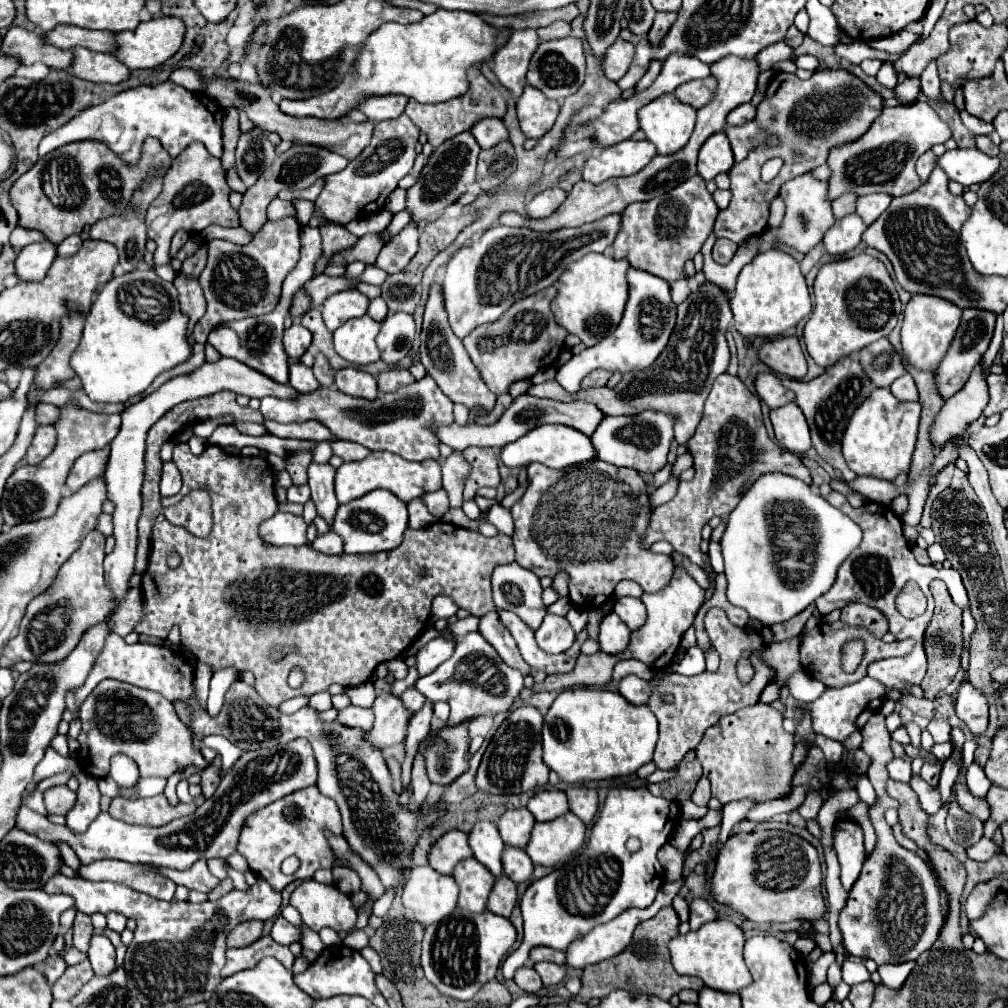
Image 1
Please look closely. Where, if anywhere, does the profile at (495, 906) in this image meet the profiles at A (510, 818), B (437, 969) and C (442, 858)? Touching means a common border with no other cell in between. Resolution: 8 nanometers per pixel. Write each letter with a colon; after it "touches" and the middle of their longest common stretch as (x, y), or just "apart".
A: apart
B: touches (497, 914)
C: apart

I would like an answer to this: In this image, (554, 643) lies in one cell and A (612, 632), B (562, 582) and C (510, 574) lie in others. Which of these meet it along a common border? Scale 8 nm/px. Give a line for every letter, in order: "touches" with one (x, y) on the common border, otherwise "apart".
A: apart
B: apart
C: touches (541, 623)

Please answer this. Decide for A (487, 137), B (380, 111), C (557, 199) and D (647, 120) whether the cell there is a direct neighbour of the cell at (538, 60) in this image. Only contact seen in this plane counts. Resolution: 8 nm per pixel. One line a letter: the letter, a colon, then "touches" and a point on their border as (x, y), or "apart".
A: apart
B: apart
C: apart
D: apart

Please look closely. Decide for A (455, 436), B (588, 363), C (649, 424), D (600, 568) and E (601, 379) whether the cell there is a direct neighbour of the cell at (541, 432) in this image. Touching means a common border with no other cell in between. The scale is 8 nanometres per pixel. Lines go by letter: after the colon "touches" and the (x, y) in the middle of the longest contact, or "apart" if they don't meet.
A: touches (544, 424)
B: apart
C: touches (594, 447)
D: touches (560, 468)
E: apart

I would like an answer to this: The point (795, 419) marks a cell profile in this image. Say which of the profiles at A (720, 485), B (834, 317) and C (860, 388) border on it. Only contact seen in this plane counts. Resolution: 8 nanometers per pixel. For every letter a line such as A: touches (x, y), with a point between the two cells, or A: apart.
A: touches (788, 449)
B: apart
C: touches (805, 422)

